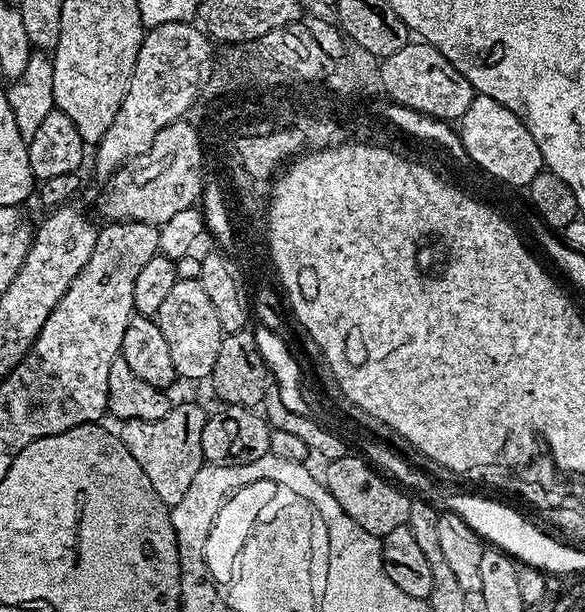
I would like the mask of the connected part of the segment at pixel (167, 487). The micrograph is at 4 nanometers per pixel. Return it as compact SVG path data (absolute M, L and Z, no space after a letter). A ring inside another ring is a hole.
M177 403L166 418L126 420L119 425L118 435L122 446L126 446L134 462L142 466L146 478L150 478L150 486L154 486L154 494L158 494L166 505L176 504L186 495L194 474L198 474L206 462L202 454L202 430L208 418L209 413L203 412L196 404Z

